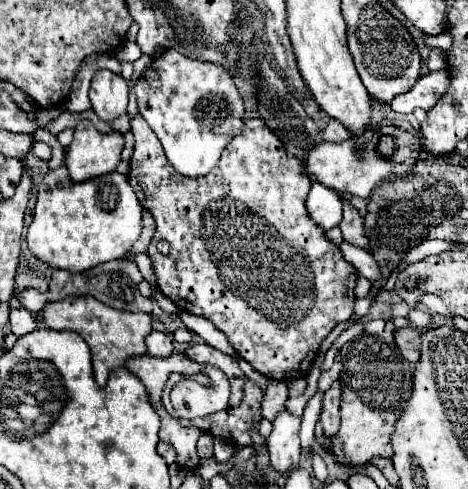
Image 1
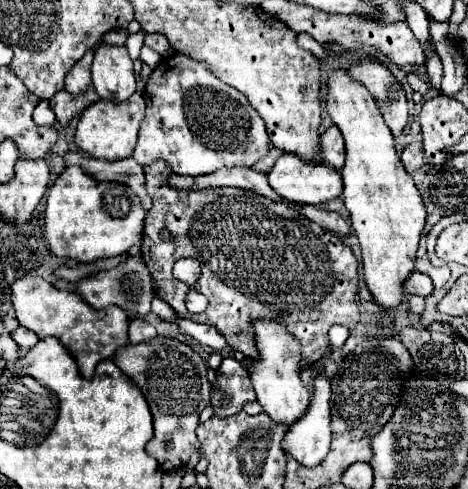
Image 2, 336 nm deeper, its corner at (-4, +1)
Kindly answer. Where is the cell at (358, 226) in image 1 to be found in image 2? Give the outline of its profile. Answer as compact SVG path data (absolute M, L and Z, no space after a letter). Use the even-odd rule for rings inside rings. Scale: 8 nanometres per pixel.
M414 271L414 273L408 277L408 281L406 281L406 285L404 285L404 291L406 291L406 293L412 293L412 295L428 297L428 295L432 295L434 285L432 285L432 281L430 281L428 275Z

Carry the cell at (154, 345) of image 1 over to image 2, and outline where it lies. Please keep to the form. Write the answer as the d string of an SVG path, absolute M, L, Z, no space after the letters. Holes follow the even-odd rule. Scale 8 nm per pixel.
M130 317L130 323L128 323L128 339L130 339L130 343L140 343L140 341L148 341L148 339L154 339L158 333L156 333L156 329L150 325L150 323L146 323L144 319L140 319L140 317Z

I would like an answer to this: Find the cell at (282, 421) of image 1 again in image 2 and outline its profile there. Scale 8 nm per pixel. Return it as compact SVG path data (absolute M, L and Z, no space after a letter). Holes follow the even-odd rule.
M254 321L252 325L254 325L254 333L256 333L258 359L250 359L250 365L246 369L250 373L258 403L276 423L292 425L294 421L298 421L304 415L304 411L310 403L310 391L300 381L302 345L278 321Z

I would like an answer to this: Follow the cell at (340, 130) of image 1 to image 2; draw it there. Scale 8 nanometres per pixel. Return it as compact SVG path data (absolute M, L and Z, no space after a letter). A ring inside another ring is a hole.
M332 125L326 133L322 133L322 159L332 169L342 169L346 161L346 149L342 133L336 125Z

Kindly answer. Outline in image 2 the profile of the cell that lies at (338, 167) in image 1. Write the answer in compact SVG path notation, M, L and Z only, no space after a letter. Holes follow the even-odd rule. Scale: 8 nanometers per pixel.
M284 153L278 157L278 161L268 173L268 183L282 199L288 199L290 203L298 203L298 205L322 205L330 199L340 197L342 193L342 179L336 169L326 167L324 163L308 165L298 155L292 153Z

